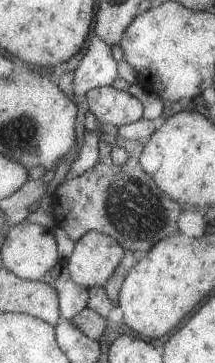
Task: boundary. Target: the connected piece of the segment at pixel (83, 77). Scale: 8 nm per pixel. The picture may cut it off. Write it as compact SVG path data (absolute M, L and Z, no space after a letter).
M95 34L90 39L88 51L74 71L75 95L85 97L91 90L110 86L118 76L118 62L113 49Z

